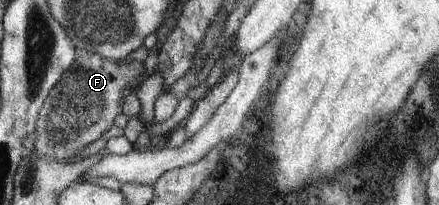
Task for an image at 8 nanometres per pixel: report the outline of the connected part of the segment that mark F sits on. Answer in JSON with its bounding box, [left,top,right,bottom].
[25,54,145,163]

